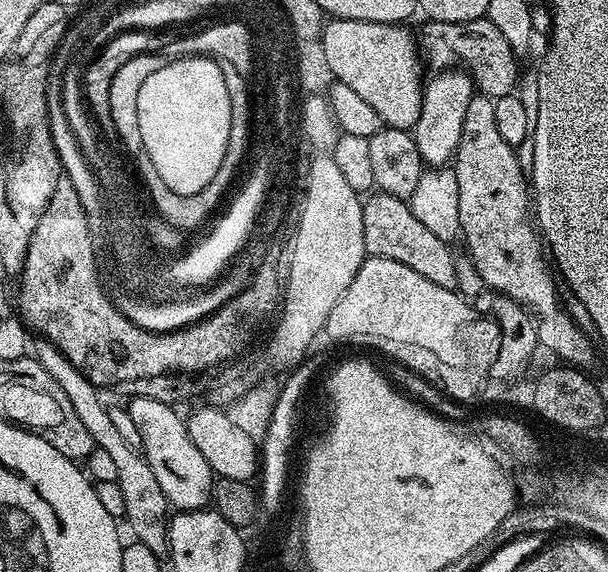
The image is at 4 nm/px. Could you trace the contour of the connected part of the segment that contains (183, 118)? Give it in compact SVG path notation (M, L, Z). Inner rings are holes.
M181 57L171 59L168 60L165 67L161 67L161 71L153 71L153 75L149 75L149 79L145 79L145 84L141 87L141 95L137 95L137 123L141 131L141 148L147 152L148 159L146 160L149 162L149 165L156 169L157 175L161 177L166 187L171 188L177 195L187 196L201 191L213 179L213 175L217 173L217 169L221 167L226 151L226 141L229 139L230 133L229 94L225 89L226 80L222 74L224 70L224 66L220 62L210 57Z

